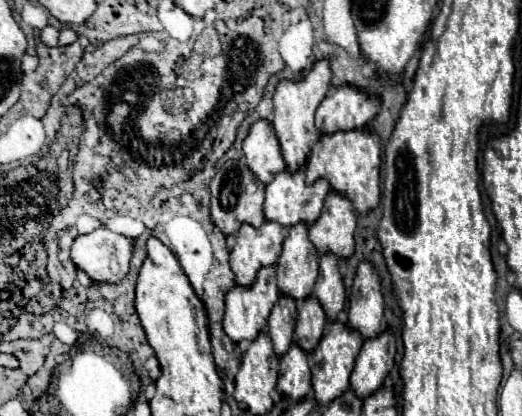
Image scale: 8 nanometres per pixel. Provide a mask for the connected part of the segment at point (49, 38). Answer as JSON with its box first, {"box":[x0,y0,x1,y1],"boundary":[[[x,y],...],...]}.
{"box":[40,26,60,46],"boundary":[[[54,26],[42,28],[42,34],[40,34],[40,38],[42,38],[42,42],[44,42],[46,46],[56,46],[56,44],[58,44],[58,36],[60,36],[60,32],[58,32]]]}

